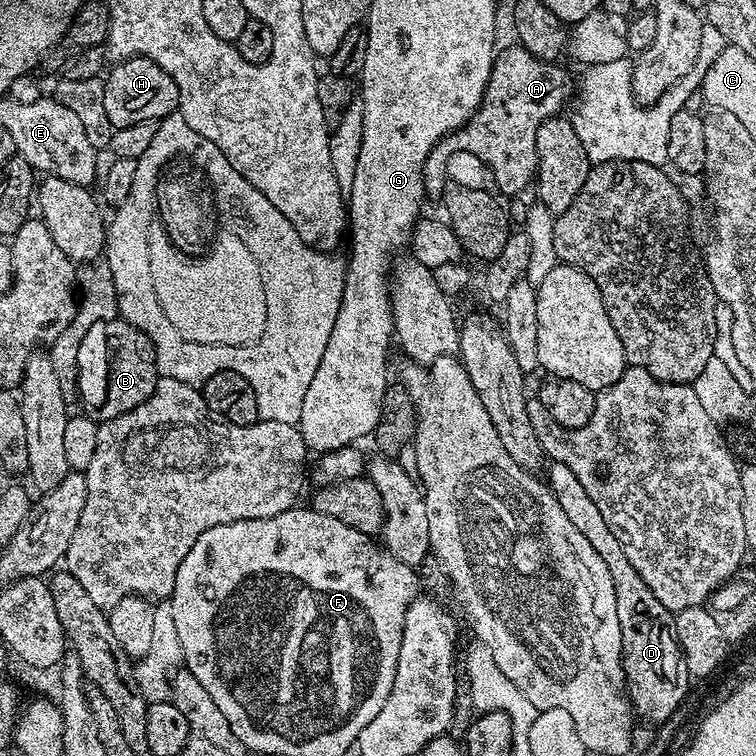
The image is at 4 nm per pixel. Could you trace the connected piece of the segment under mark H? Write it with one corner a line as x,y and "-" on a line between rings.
132,56
113,63
107,69
103,82
106,118
110,118
113,129
134,126
136,122
159,122
179,109
180,95
174,78
170,78
170,74
166,74
158,62
150,62
150,58
145,56

